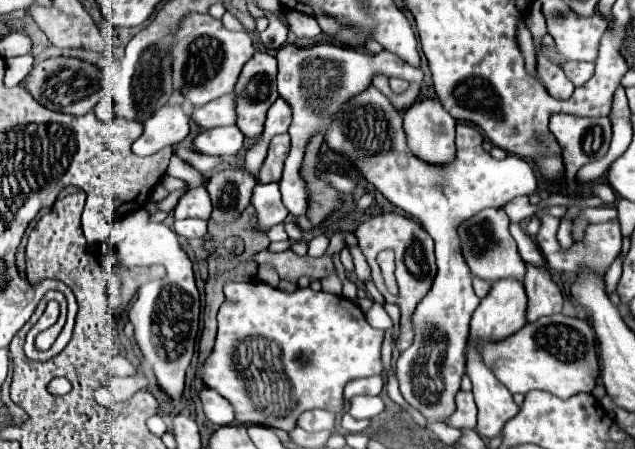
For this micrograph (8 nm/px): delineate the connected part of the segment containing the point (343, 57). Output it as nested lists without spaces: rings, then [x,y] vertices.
[[[321,43],[313,47],[297,47],[297,45],[283,45],[277,51],[277,61],[279,61],[279,75],[277,75],[277,85],[279,85],[279,95],[289,103],[293,111],[293,121],[289,127],[291,135],[291,151],[285,161],[283,177],[279,181],[283,203],[287,211],[293,217],[307,215],[309,209],[309,189],[305,179],[301,177],[301,163],[303,155],[307,149],[307,143],[311,137],[317,133],[325,135],[333,123],[333,117],[339,107],[347,103],[347,99],[353,99],[363,93],[367,87],[371,87],[371,81],[375,75],[385,75],[385,77],[398,77],[408,82],[421,83],[424,78],[420,68],[411,67],[403,63],[393,53],[379,53],[379,55],[369,55],[369,53],[359,53],[355,49],[341,49],[341,45],[333,43]]]

